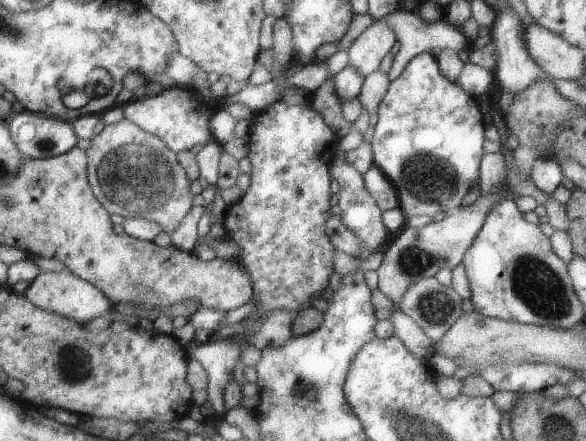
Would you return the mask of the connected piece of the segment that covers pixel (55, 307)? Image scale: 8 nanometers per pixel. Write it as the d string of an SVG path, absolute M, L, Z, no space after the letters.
M71 270L57 273L40 272L24 294L37 307L51 313L70 317L82 324L89 324L94 319L113 312L114 304L108 298L108 295L105 295L97 286L94 286L87 280L77 277Z

